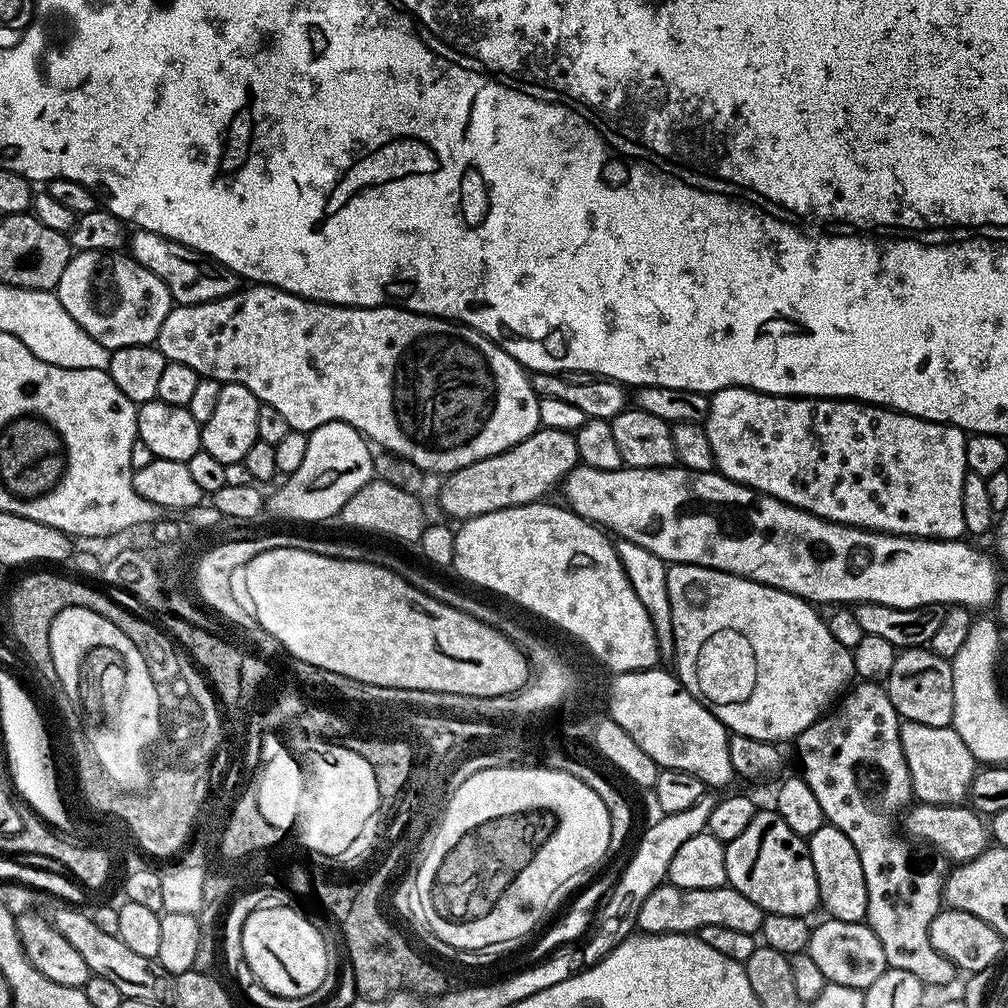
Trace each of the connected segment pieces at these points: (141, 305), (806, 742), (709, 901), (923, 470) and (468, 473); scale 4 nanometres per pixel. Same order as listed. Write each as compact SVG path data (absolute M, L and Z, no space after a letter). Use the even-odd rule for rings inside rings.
M123 251L76 252L66 270L62 270L62 278L54 291L62 306L66 306L66 314L70 314L70 318L74 318L74 322L90 334L90 338L109 350L139 344L151 345L158 330L162 330L162 322L166 322L166 314L174 307L172 295L166 290L162 278L150 274L146 266Z
M857 683L843 693L835 707L796 736L794 747L796 760L800 763L798 775L804 779L806 786L810 786L810 790L814 790L822 805L825 821L842 830L842 834L854 842L854 850L858 850L858 862L862 862L862 874L866 878L866 923L874 930L874 934L878 934L878 942L882 942L882 954L886 954L888 967L910 970L910 974L928 986L948 984L958 976L958 970L949 960L942 958L934 946L930 946L930 922L934 922L942 910L944 882L950 871L949 861L932 850L915 852L907 839L899 840L888 829L895 820L897 823L898 817L913 799L910 770L902 754L901 723L901 716L896 713L887 691L879 683Z
M663 883L653 890L638 911L636 927L649 936L665 936L667 932L696 934L706 926L726 926L729 930L742 930L742 934L756 936L766 913L746 894L738 894L730 886L714 890L686 890L670 883Z
M723 388L711 393L708 416L702 423L706 438L710 438L710 450L714 450L715 471L734 482L746 485L753 492L764 492L768 496L778 498L783 504L792 504L795 508L820 516L823 520L833 520L836 524L851 524L854 528L867 528L869 532L886 532L894 536L910 536L922 540L959 540L965 535L962 522L962 482L969 470L966 466L968 436L963 428L923 420L905 412L895 412L892 408L882 408L879 404L861 404L858 400L771 396L765 392L756 392L752 388Z
M539 427L530 438L518 442L502 454L494 454L485 460L474 462L443 477L438 505L445 517L453 516L456 522L474 518L478 514L490 514L510 506L535 504L543 501L552 487L568 479L568 475L580 464L578 442L573 433L566 430Z

